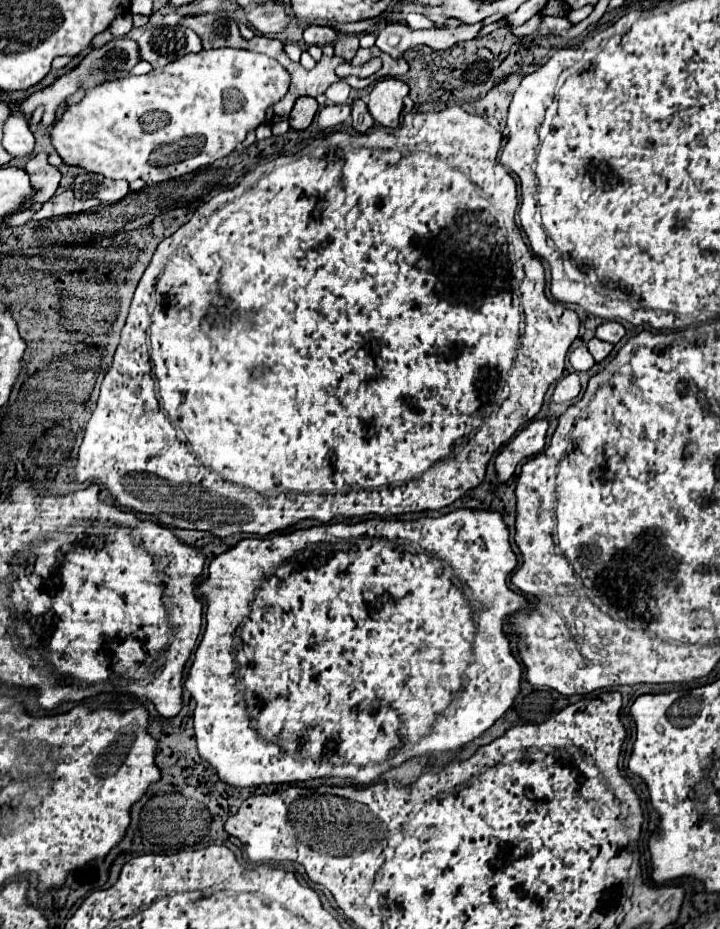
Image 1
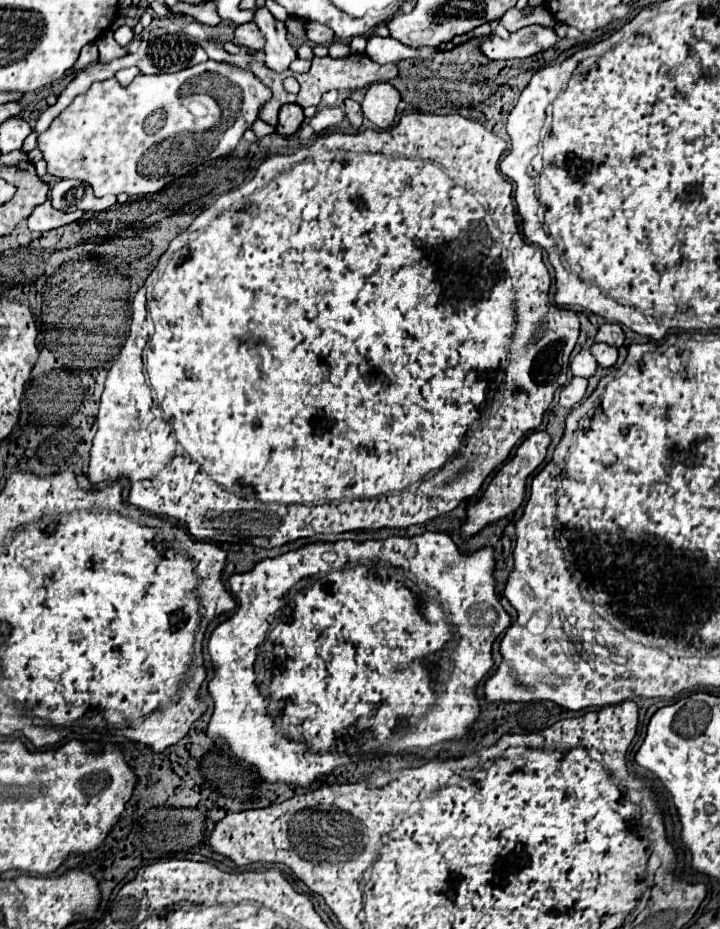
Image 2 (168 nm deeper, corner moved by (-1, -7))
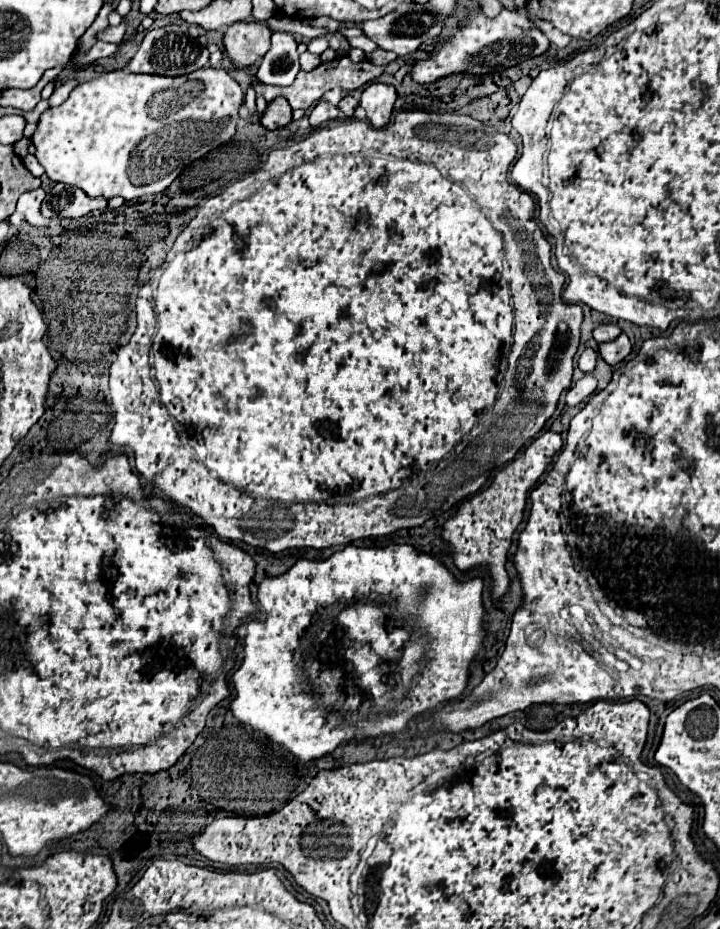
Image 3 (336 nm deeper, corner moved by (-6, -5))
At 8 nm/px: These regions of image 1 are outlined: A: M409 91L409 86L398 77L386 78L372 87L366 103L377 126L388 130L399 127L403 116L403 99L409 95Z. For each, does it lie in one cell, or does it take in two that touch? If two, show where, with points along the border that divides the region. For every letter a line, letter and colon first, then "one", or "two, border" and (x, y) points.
A: one

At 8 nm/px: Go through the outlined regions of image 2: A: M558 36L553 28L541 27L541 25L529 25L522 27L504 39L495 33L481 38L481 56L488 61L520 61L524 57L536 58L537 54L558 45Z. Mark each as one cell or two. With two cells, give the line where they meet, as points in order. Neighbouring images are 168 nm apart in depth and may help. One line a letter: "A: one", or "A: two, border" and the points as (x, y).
A: one

